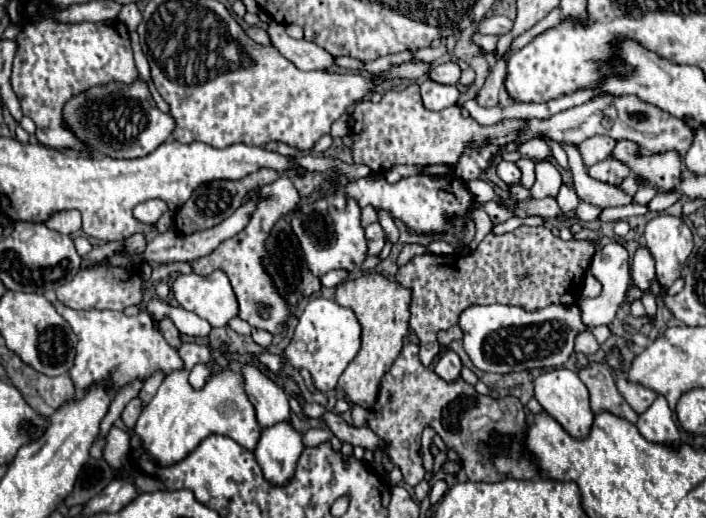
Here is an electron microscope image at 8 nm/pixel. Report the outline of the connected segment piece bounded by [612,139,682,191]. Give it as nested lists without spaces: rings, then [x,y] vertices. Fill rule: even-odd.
[[[620,139],[616,141],[612,155],[614,159],[622,159],[642,185],[654,185],[660,191],[674,191],[682,181],[682,157],[678,151],[648,155],[636,143]]]

